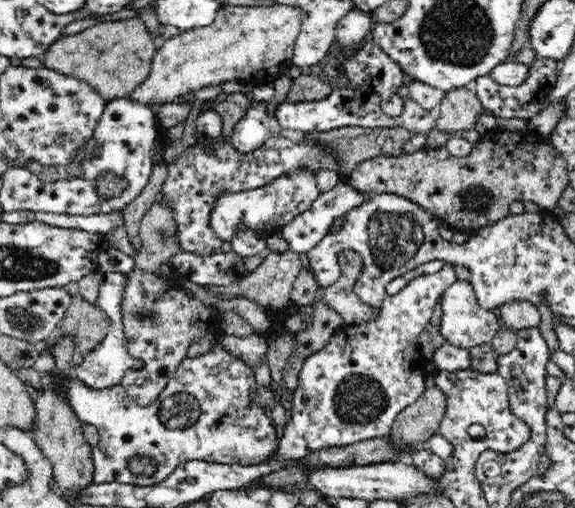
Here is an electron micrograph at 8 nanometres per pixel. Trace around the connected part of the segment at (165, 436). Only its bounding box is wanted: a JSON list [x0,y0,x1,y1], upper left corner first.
[28,341,279,486]

